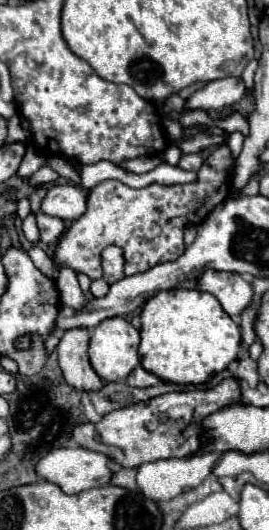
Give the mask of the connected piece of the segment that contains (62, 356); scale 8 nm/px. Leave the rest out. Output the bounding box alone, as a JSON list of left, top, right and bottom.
[57,327,103,391]

